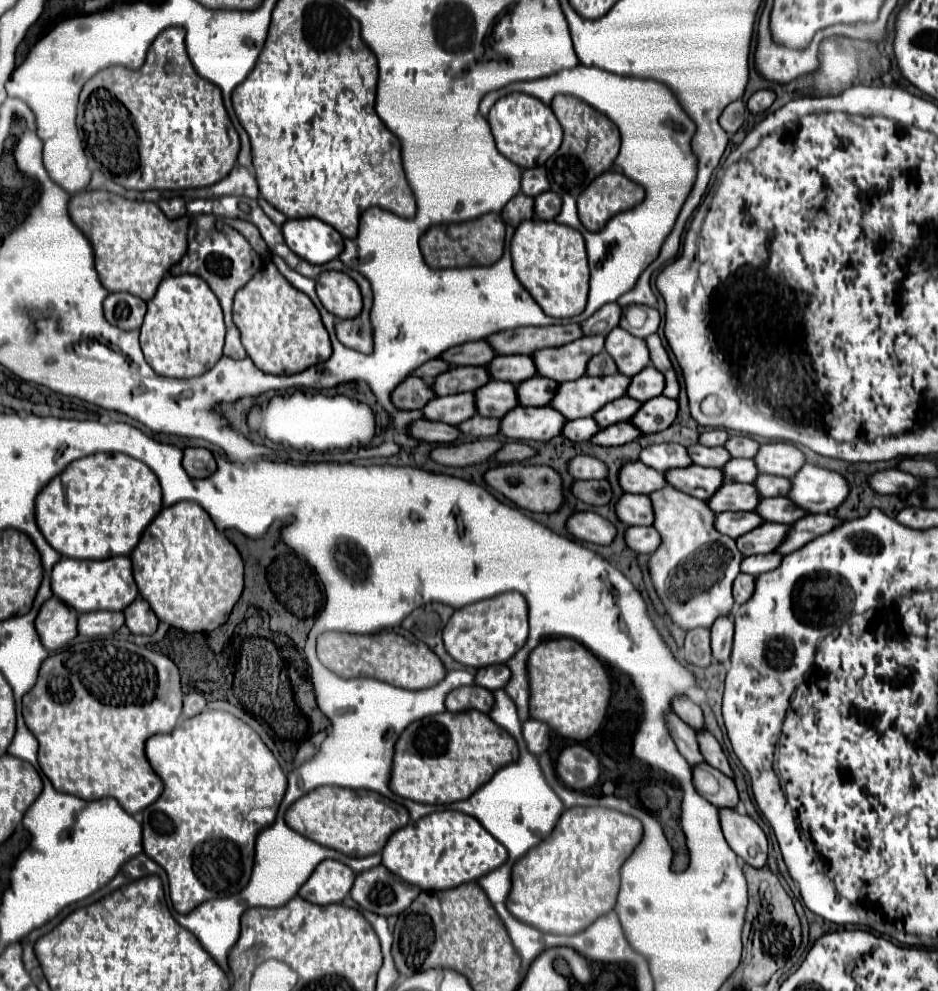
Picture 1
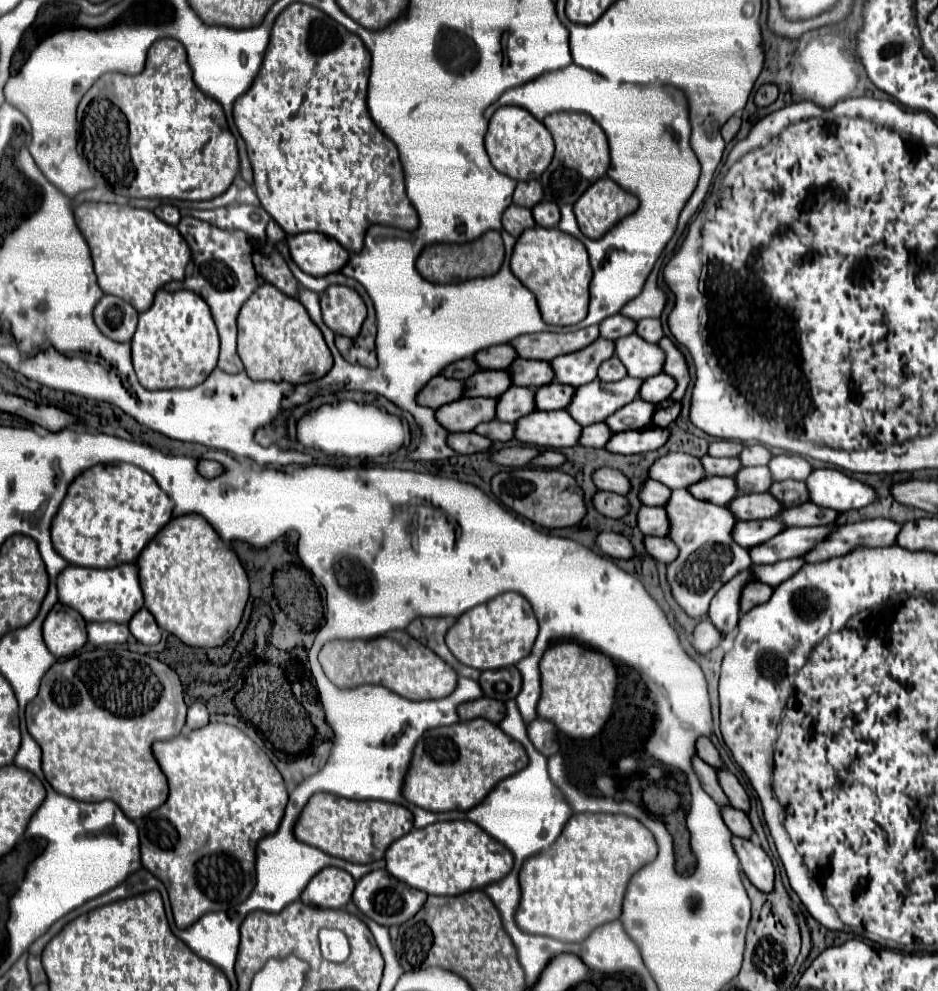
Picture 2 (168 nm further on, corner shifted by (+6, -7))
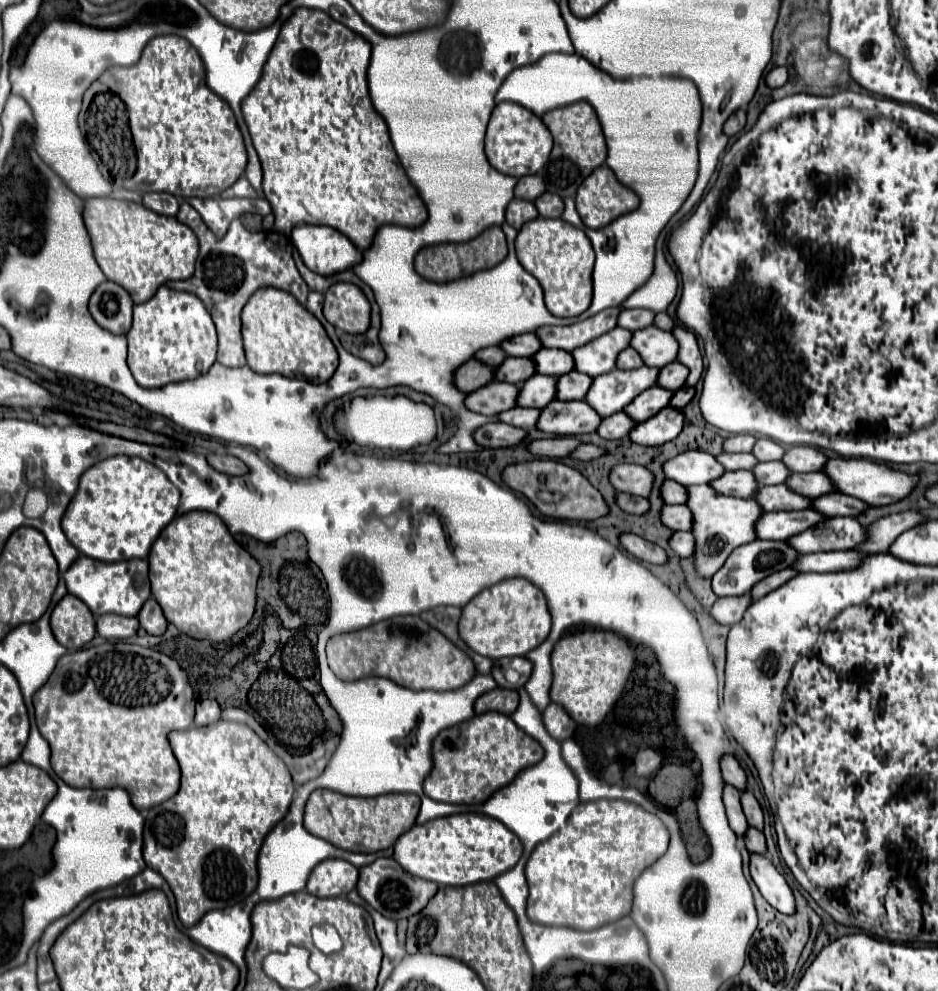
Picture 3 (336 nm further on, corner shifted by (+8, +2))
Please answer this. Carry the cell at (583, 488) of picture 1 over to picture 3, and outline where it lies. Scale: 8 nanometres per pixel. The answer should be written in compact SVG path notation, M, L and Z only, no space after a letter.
M617 493L615 503L625 513L633 513L633 515L643 515L649 509L649 501L645 497L635 497L635 495L629 495L629 493Z

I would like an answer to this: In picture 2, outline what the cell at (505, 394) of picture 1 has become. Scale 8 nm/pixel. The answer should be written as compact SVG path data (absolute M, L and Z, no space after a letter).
M511 386L497 402L497 418L503 422L517 422L521 416L535 412L535 390Z

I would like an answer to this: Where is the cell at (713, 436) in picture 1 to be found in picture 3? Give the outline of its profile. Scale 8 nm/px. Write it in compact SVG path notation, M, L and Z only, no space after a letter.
M733 435L727 437L723 443L723 451L725 453L739 453L739 451L751 451L751 447L755 445L755 437L753 435Z

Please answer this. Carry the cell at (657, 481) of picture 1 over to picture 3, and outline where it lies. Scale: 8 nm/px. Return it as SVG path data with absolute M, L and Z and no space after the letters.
M665 479L663 485L661 485L661 495L663 495L663 501L665 503L685 503L687 501L687 491L683 485L671 481L671 479Z

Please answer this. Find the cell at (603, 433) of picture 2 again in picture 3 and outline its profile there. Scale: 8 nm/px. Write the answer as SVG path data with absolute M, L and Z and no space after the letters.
M619 411L619 413L613 413L605 419L601 419L597 433L603 439L625 439L633 425L635 425L635 421L631 417L627 417L623 411Z

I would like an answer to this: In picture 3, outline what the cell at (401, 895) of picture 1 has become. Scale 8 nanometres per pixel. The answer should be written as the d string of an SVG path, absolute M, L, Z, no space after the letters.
M377 859L367 867L359 869L359 881L357 881L357 891L359 895L381 915L397 921L397 919L407 919L411 915L415 915L417 911L421 911L427 901L435 895L437 885L413 875L407 875L407 871L403 871L399 867L399 863L395 863L395 859Z

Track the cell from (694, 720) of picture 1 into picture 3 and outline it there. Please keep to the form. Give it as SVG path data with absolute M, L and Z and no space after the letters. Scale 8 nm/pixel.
M723 755L721 757L721 761L719 761L719 765L721 765L721 775L723 775L723 781L727 781L727 783L731 783L733 787L737 787L739 791L743 789L743 787L747 787L745 783L745 771L741 769L741 765L737 763L737 759L733 757L733 755Z

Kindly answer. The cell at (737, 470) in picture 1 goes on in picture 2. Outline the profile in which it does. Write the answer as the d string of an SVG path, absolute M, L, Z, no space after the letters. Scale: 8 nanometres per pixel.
M759 466L759 468L743 468L737 476L737 486L739 486L739 494L753 494L753 492L769 492L771 484L773 484L773 476L769 472L767 466Z

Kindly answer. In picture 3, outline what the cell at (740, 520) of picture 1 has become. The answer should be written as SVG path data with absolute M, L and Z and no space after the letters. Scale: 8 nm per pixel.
M803 509L803 511L775 511L775 513L763 513L755 523L755 535L757 539L771 539L771 541L785 541L819 521L823 521L825 515Z

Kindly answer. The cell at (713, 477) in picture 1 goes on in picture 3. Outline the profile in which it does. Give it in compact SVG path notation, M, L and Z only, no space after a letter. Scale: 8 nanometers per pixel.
M725 471L723 477L717 477L709 483L717 493L731 497L753 497L757 483L751 471Z

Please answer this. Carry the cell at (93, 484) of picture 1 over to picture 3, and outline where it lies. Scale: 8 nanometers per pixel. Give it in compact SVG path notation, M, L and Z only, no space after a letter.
M113 455L95 463L81 475L77 493L61 519L61 529L69 543L91 559L145 559L163 527L175 517L177 505L177 487L155 465L141 457Z

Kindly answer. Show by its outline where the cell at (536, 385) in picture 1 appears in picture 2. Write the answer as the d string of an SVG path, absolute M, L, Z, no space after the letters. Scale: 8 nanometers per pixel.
M559 382L547 384L539 388L535 394L537 410L563 410L573 400L573 392L575 392L575 386L569 386L569 384L559 384Z

